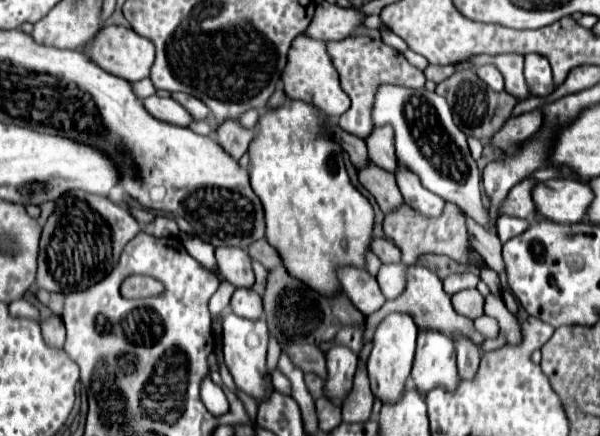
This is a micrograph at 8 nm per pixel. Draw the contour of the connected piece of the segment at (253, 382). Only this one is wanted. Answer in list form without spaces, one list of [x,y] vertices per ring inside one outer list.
[[[227,311],[223,315],[223,355],[225,365],[237,385],[243,393],[251,395],[255,401],[263,401],[271,389],[271,383],[267,379],[267,323],[263,319],[249,321],[243,317],[233,315]]]

